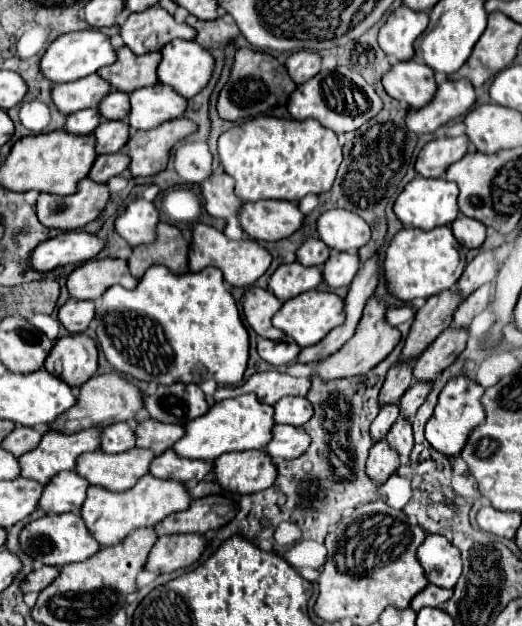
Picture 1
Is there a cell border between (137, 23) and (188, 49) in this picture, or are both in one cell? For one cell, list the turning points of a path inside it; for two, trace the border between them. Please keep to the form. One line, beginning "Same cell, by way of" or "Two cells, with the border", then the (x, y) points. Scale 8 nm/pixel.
Two cells, with the border (161, 52), (164, 49), (164, 46), (172, 42), (172, 40), (196, 39)

